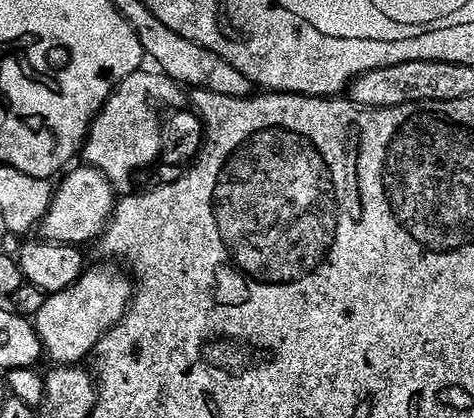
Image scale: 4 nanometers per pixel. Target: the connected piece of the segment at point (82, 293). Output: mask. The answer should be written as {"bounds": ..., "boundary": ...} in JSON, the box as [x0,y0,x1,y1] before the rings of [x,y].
{"bounds":[33,264,133,365],"boundary":[[[107,264],[111,266],[99,266],[96,270],[88,269],[84,274],[76,280],[74,284],[72,284],[69,288],[65,288],[64,290],[57,291],[55,293],[48,293],[47,299],[45,300],[45,304],[42,305],[41,310],[35,314],[33,317],[33,321],[35,323],[35,331],[37,332],[37,336],[41,340],[41,344],[43,345],[43,353],[49,359],[52,358],[52,363],[56,365],[78,365],[82,363],[83,358],[87,355],[87,357],[94,351],[95,346],[100,340],[103,338],[105,334],[108,333],[113,327],[118,326],[119,322],[127,315],[128,310],[131,309],[131,299],[133,297],[133,282],[130,277],[126,273],[122,274],[121,271],[118,270],[118,265],[115,264]]]}

